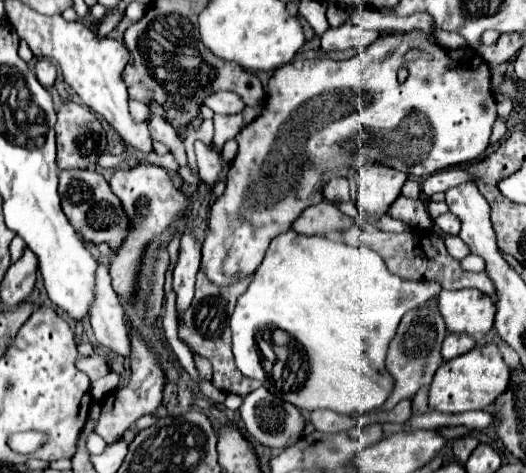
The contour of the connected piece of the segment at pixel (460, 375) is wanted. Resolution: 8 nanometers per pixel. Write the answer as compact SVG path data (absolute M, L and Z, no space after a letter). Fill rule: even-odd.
M486 344L454 360L448 360L440 366L430 386L428 406L446 414L458 414L466 410L484 410L506 390L508 380L510 380L510 368L506 366L500 350L494 344Z

